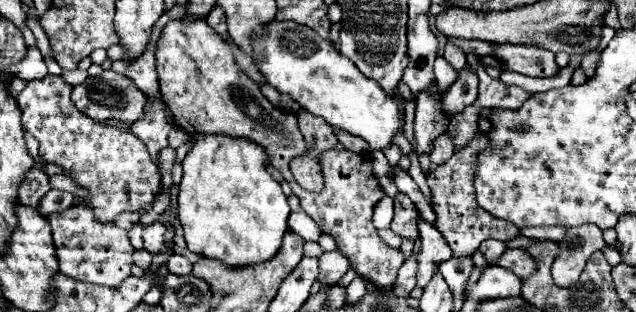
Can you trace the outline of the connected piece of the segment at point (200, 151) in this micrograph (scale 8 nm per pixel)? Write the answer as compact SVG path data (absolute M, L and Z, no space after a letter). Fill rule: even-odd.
M203 135L201 141L195 141L191 151L187 153L187 157L183 159L183 179L179 183L179 197L177 197L177 203L179 203L179 221L181 221L181 227L185 231L185 241L187 241L187 249L193 251L193 253L199 253L207 259L215 259L215 261L221 261L225 267L231 267L231 269L239 269L239 267L247 267L247 265L255 265L255 263L263 263L263 261L269 261L277 255L281 243L283 243L283 235L289 231L287 229L287 217L289 217L289 203L287 203L287 197L285 193L281 191L281 185L267 173L267 157L263 153L263 149L259 145L251 145L251 141L245 141L245 139L237 139L233 141L233 137L217 137L217 135Z

